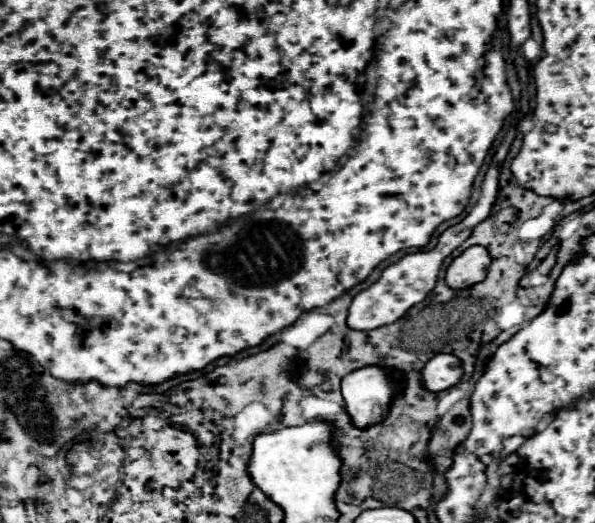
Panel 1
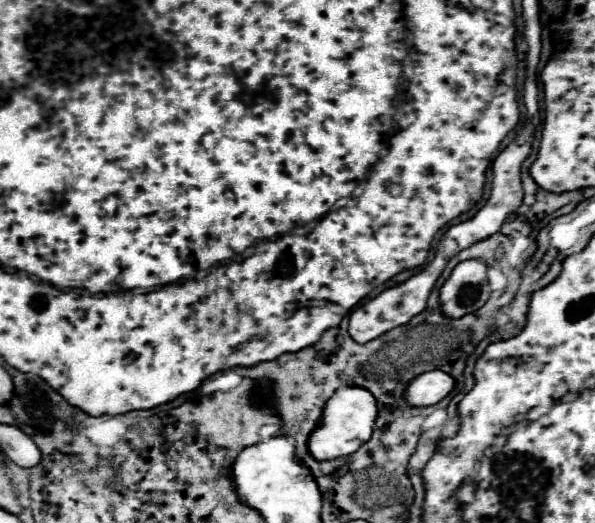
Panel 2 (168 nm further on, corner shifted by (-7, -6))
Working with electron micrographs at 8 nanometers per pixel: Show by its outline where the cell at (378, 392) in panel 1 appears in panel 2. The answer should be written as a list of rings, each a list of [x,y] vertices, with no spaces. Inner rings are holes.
[[[340,387],[324,405],[320,423],[308,435],[308,451],[316,461],[332,461],[352,455],[372,435],[376,421],[376,399],[362,387]]]

